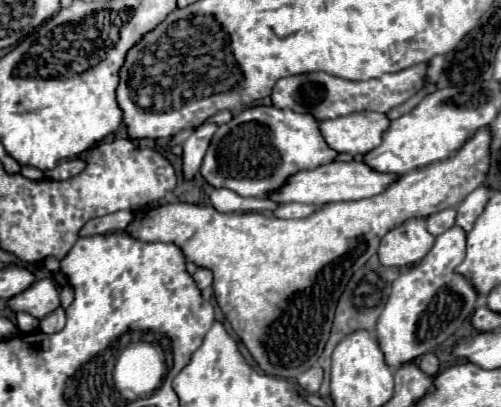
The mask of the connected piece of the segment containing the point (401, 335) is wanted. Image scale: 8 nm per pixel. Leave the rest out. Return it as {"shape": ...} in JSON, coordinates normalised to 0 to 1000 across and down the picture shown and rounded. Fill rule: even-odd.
{"shape":[[[902,558],[902,563],[894,563],[894,568],[886,568],[882,577],[870,582],[866,607],[858,612],[858,622],[834,651],[798,671],[798,681],[786,690],[774,744],[770,744],[770,754],[766,754],[766,764],[754,784],[754,799],[750,799],[754,848],[762,853],[762,867],[766,867],[766,882],[770,882],[774,902],[794,907],[806,892],[830,887],[846,867],[866,862],[942,774],[954,725],[950,725],[946,705],[922,676],[906,671],[906,656],[914,656],[922,646],[926,622],[930,622],[930,572],[918,558]]]}

